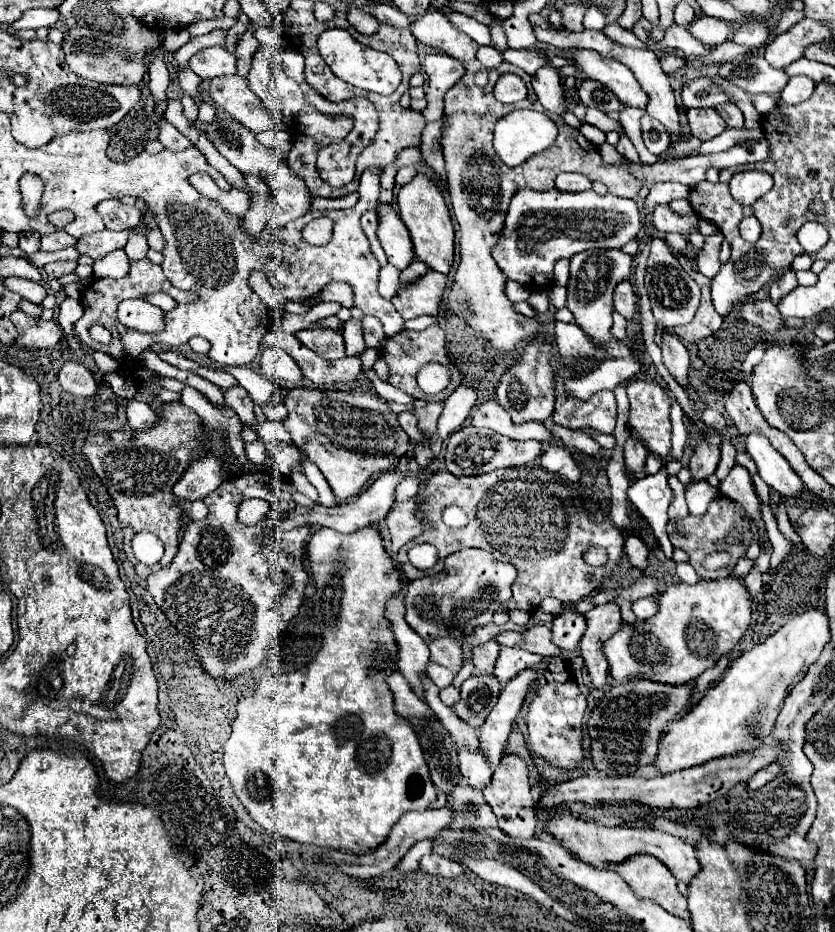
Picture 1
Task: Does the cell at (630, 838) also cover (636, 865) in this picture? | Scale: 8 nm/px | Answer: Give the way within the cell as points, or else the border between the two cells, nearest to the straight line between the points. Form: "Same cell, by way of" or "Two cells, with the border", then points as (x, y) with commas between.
Two cells, with the border (609, 865), (621, 863), (632, 857), (632, 855), (653, 855), (656, 859), (660, 859), (666, 867), (670, 868), (670, 871), (676, 876), (677, 882)

